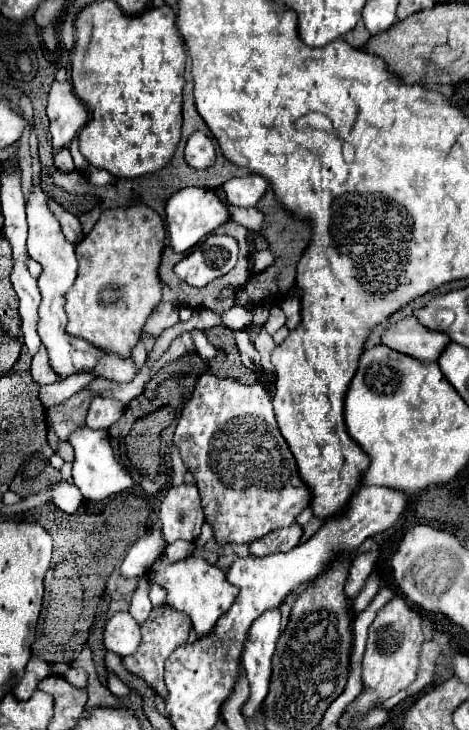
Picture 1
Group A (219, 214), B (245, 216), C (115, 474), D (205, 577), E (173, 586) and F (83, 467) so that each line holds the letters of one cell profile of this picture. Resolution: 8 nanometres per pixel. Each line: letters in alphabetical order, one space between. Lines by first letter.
A
B
C F
D E

